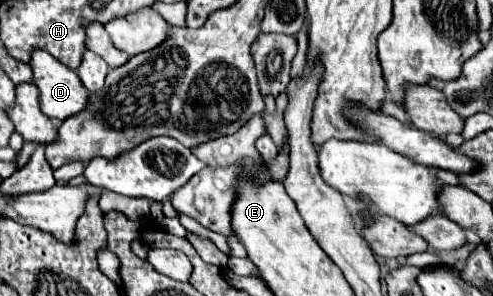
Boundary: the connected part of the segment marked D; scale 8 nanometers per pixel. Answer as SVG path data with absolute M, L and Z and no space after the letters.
M34 51L32 53L32 59L30 59L30 67L32 67L32 73L34 73L34 85L38 87L40 91L40 107L42 107L42 113L52 117L52 119L60 119L64 121L66 117L70 115L76 115L80 113L84 107L86 107L86 101L88 101L88 89L82 87L82 81L78 79L76 71L62 65L58 59L54 59L50 53L46 51Z

